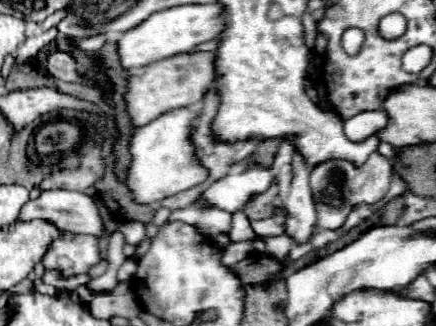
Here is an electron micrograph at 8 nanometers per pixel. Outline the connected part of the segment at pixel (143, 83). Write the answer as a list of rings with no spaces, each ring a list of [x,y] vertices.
[[[213,52],[177,54],[171,58],[147,64],[141,74],[129,76],[127,90],[123,94],[133,130],[149,124],[151,120],[159,118],[169,110],[187,108],[201,102],[205,90],[211,84],[213,84]]]

